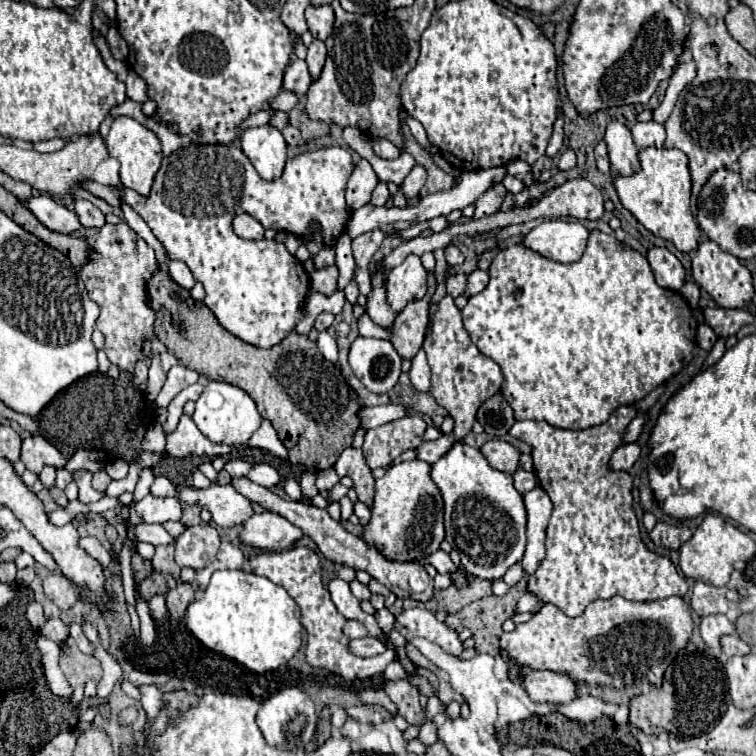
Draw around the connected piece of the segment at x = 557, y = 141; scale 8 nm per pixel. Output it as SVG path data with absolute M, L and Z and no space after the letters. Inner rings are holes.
M561 114L559 120L555 122L555 130L553 130L553 136L551 136L551 140L549 140L549 146L547 146L545 156L547 156L547 158L553 158L553 156L561 150L561 146L563 146L563 114Z

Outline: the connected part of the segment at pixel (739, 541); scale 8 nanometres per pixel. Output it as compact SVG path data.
M707 514L693 538L679 548L679 554L679 568L687 578L703 580L711 586L725 586L733 572L733 564L739 560L751 560L755 556L755 542L739 528L725 522L719 514Z

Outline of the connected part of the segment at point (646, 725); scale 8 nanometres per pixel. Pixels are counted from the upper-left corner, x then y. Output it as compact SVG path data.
M671 682L651 686L647 694L639 694L631 700L629 724L641 728L645 734L675 734L675 688Z

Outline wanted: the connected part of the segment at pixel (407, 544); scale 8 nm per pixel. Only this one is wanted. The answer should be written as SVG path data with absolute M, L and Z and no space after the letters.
M423 460L393 464L383 478L377 480L377 494L371 508L371 522L365 526L363 540L379 548L391 560L423 560L439 550L443 532L443 498L429 476L431 464Z

